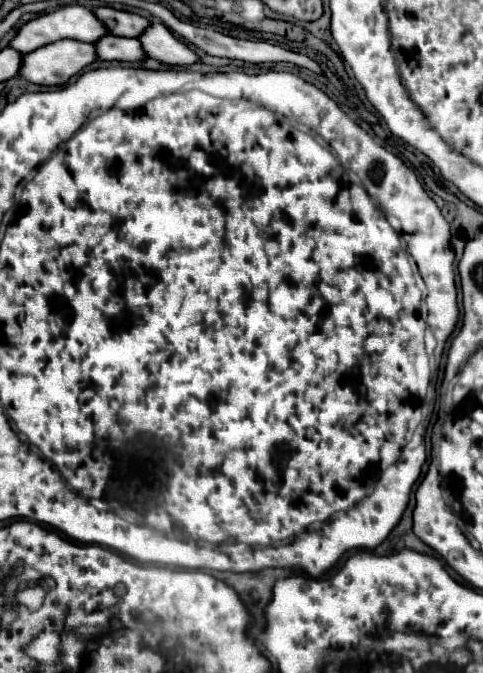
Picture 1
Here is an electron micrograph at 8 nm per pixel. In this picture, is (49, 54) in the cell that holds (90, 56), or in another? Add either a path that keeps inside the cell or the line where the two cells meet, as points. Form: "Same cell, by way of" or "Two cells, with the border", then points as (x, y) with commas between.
Same cell, by way of (69, 54)

